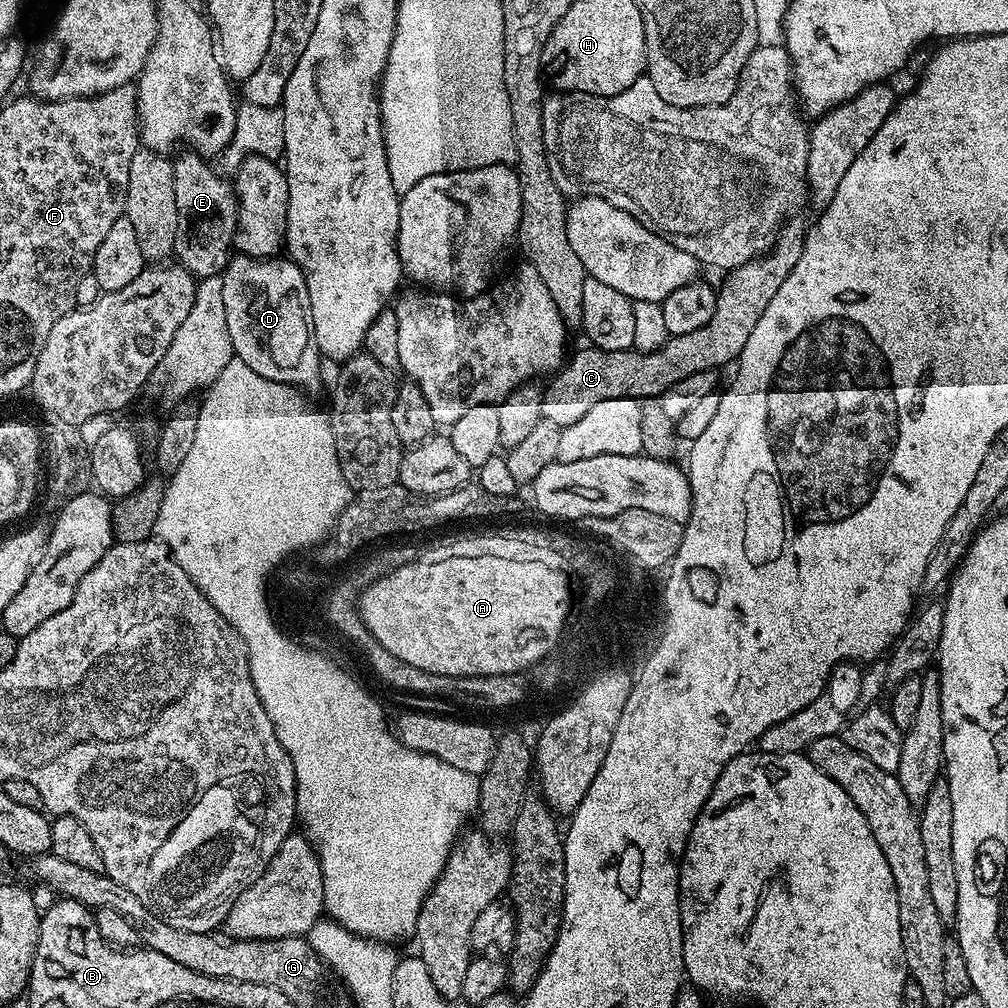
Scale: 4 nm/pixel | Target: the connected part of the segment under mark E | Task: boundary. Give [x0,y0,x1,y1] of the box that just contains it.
[172,150,240,278]

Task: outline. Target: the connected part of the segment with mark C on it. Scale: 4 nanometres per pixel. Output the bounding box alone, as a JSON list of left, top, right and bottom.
[542,214,806,429]

